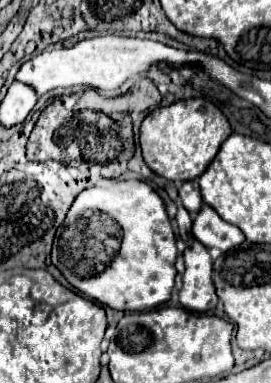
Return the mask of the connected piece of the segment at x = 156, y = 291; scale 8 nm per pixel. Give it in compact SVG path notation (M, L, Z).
M117 181L111 187L91 187L79 193L53 241L53 265L89 299L117 311L145 311L169 301L175 283L175 235L163 199L143 181Z

